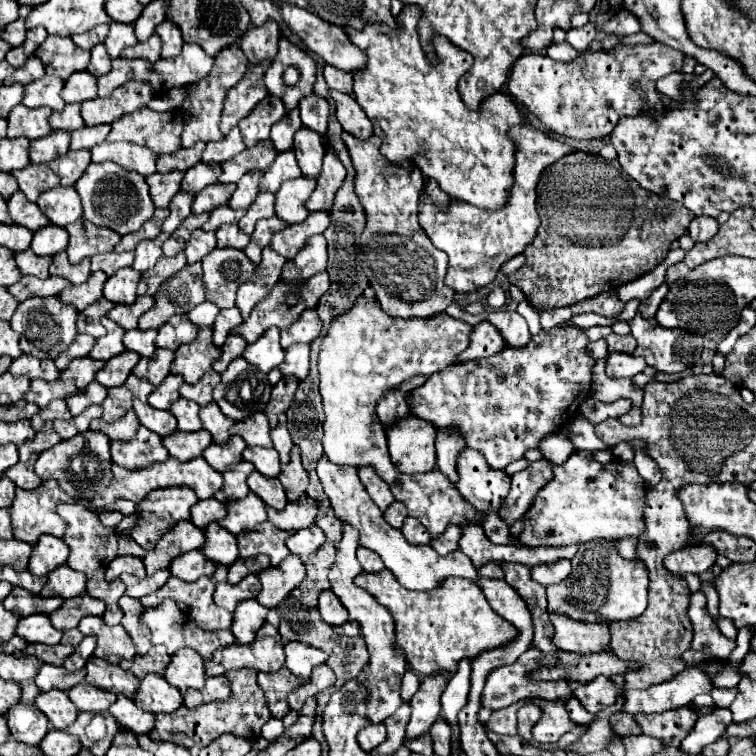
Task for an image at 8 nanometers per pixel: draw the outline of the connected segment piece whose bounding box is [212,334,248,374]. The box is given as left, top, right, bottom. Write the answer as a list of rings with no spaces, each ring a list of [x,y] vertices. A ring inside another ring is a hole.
[[[230,334],[228,340],[224,342],[224,346],[222,346],[222,356],[220,356],[220,360],[216,360],[216,364],[212,366],[212,370],[218,372],[218,374],[222,374],[222,372],[226,370],[226,366],[228,366],[234,358],[238,358],[238,356],[244,354],[246,346],[248,346],[248,342],[246,342],[244,338],[240,338],[238,334]]]

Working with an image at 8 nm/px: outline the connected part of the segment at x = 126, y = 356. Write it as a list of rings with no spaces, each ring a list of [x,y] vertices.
[[[126,350],[124,354],[118,354],[114,358],[110,358],[106,362],[106,366],[98,372],[96,376],[96,382],[100,382],[102,386],[110,388],[110,386],[120,386],[126,382],[126,378],[130,376],[132,368],[138,364],[138,358],[136,352],[132,350]]]

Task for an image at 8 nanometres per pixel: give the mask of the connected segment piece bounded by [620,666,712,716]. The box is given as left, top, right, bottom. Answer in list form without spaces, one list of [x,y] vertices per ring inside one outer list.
[[[686,668],[672,680],[662,684],[652,684],[644,690],[626,690],[622,688],[620,694],[624,698],[624,712],[636,714],[658,714],[674,708],[682,708],[694,700],[698,694],[708,694],[712,690],[712,682],[700,668]]]

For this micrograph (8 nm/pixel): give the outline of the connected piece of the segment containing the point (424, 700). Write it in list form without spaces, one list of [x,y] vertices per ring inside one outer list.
[[[436,674],[436,676],[426,676],[420,682],[418,692],[410,700],[410,722],[406,730],[408,736],[420,736],[420,732],[428,732],[432,720],[440,714],[440,696],[446,688],[446,676]]]

